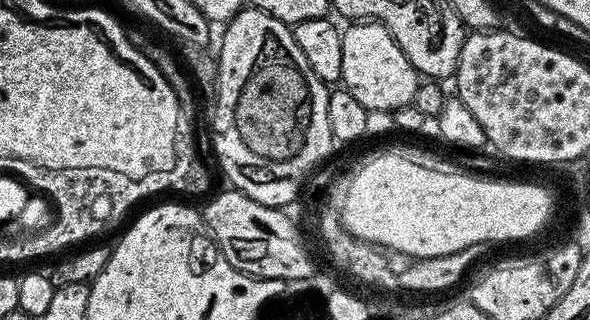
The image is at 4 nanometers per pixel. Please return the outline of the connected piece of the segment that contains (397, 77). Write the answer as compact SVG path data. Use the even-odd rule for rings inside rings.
M356 21L349 27L352 28L350 28L349 31L345 30L342 34L342 87L350 94L353 94L355 100L357 100L359 104L363 105L369 113L375 113L375 111L388 111L388 113L394 113L400 107L409 106L416 97L418 73L410 65L410 61L406 57L406 53L402 53L402 49L394 41L394 37L382 26L382 24L375 21Z

